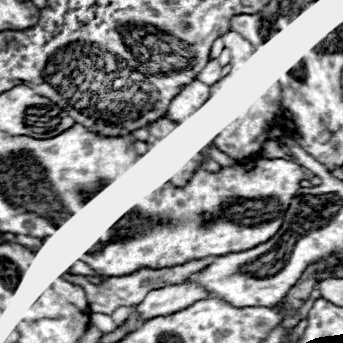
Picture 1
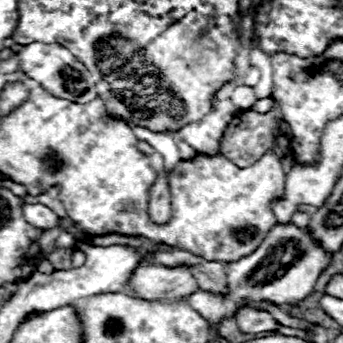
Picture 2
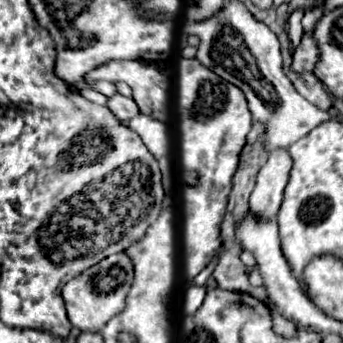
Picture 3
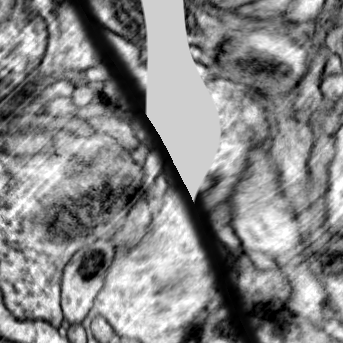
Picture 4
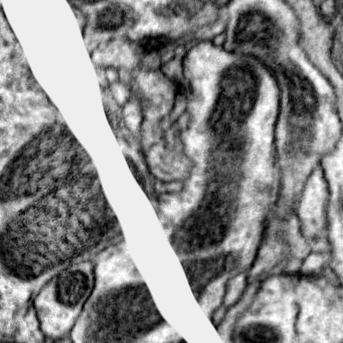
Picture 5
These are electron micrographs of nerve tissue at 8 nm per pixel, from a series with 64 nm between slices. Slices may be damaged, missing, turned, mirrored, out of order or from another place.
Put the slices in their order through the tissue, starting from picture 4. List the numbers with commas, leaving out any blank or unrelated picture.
4, 2, 3, 1, 5

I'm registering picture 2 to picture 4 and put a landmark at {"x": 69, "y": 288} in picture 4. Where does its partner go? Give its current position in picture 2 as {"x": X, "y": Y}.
{"x": 51, "y": 55}

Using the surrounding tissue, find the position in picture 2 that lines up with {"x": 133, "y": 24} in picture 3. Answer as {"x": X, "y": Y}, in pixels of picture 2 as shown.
{"x": 324, "y": 126}

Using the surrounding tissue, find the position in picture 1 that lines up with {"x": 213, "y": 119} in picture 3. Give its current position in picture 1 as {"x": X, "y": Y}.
{"x": 240, "y": 220}

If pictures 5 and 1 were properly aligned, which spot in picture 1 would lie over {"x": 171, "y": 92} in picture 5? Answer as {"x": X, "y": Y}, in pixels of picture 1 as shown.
{"x": 246, "y": 154}

